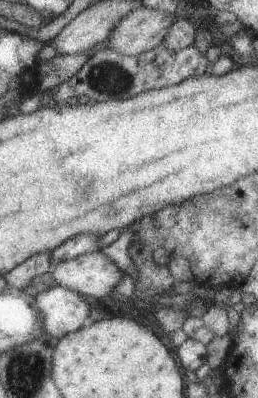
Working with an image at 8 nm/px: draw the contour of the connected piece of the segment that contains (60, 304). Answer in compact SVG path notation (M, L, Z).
M57 285L53 288L38 292L33 298L42 314L46 333L56 339L60 339L65 334L81 328L82 321L89 316L89 305L87 302L81 298L78 292L69 290L67 287Z

